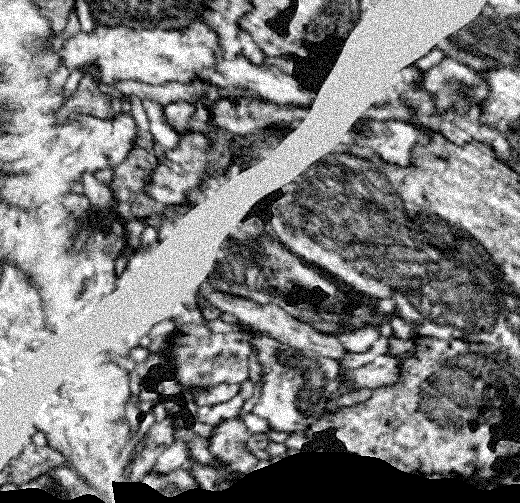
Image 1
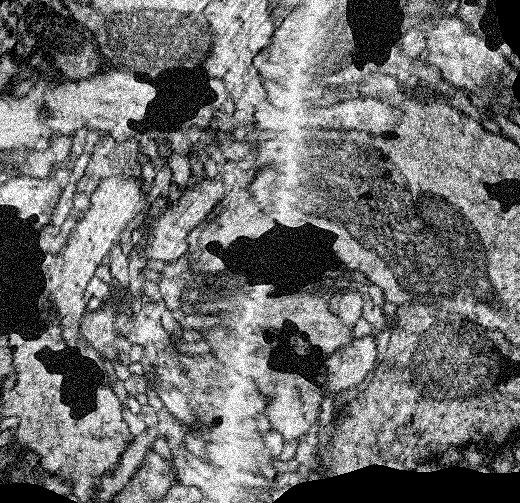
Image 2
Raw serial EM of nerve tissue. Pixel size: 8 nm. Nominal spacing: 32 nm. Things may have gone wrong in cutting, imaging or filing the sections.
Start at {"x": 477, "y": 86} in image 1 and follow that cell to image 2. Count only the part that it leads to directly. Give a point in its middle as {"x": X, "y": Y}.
{"x": 413, "y": 44}

